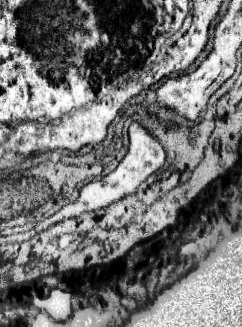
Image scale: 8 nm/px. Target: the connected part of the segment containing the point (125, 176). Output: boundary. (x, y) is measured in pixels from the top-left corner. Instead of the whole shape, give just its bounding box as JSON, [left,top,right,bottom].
[16,121,166,241]

